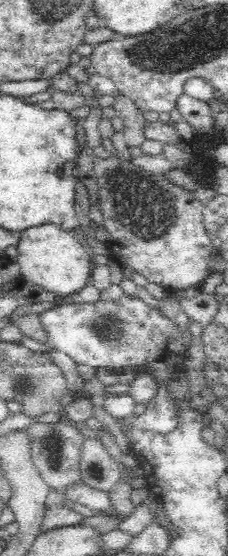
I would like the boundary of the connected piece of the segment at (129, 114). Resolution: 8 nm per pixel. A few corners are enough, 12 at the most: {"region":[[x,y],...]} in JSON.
{"region":[[115,94],[115,116],[123,120],[125,142],[141,147],[146,121],[136,103]]}

